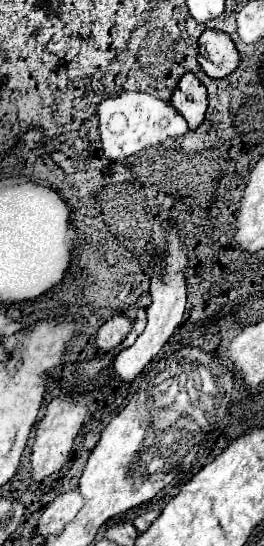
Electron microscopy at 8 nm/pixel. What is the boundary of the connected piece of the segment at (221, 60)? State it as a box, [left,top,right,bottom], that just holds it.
[198,31,240,79]

